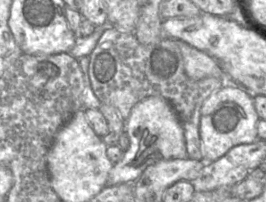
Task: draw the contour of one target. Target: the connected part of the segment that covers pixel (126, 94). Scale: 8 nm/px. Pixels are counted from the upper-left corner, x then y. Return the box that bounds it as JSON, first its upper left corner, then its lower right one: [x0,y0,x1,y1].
[89,27,225,161]

